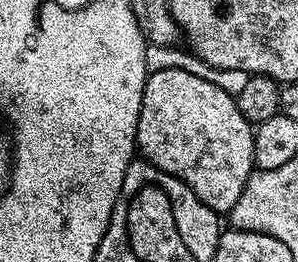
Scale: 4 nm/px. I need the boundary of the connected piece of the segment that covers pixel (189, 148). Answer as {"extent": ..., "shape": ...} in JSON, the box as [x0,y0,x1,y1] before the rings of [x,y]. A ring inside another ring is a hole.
{"extent":[136,69,255,214],"shape":[[[165,69],[147,76],[136,131],[137,152],[160,171],[192,187],[194,194],[213,213],[229,214],[236,205],[236,199],[240,199],[251,173],[255,172],[254,131],[255,126],[246,121],[244,115],[240,115],[235,94],[221,89],[216,82],[209,81],[206,75],[192,73],[189,69]]]}

